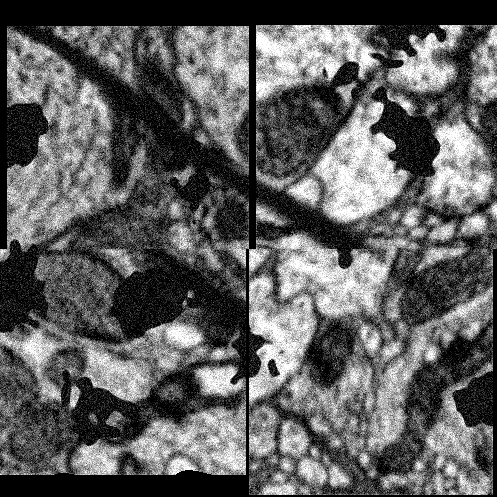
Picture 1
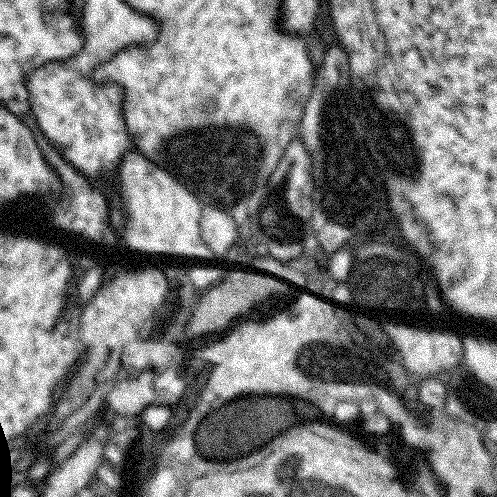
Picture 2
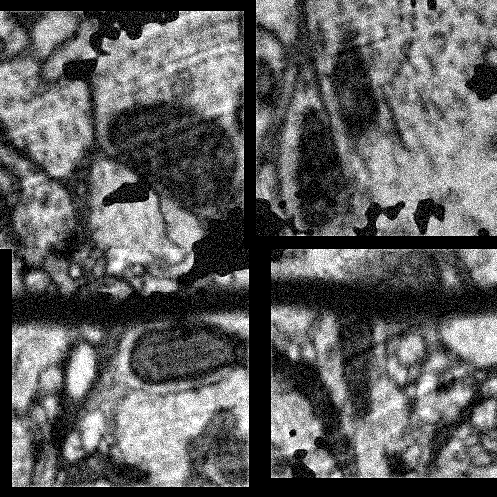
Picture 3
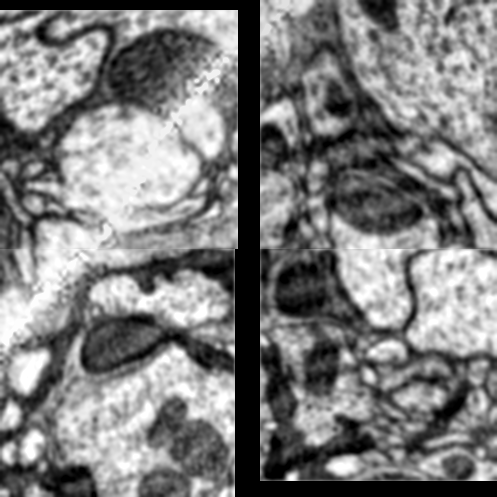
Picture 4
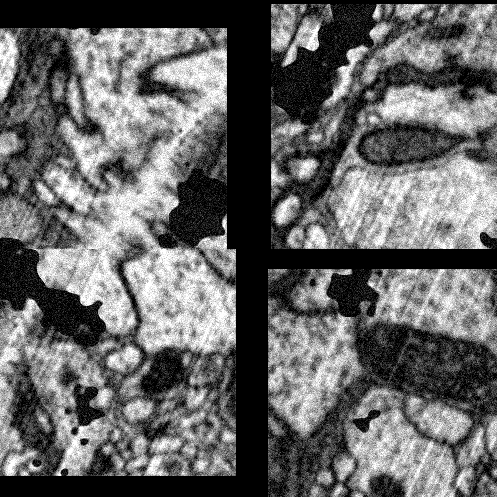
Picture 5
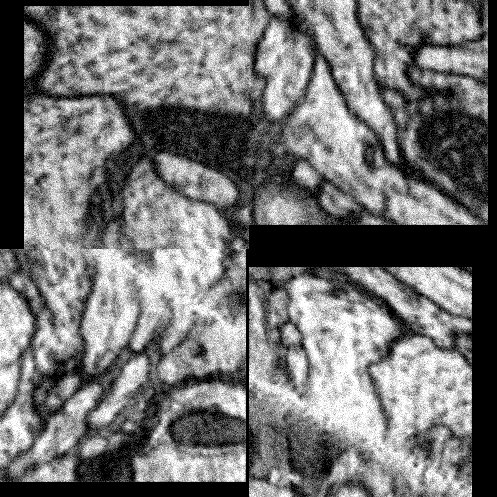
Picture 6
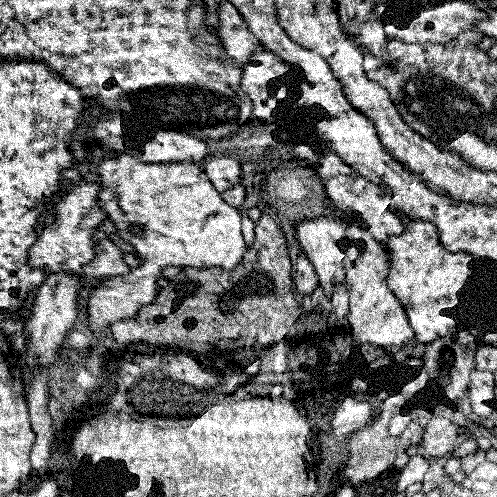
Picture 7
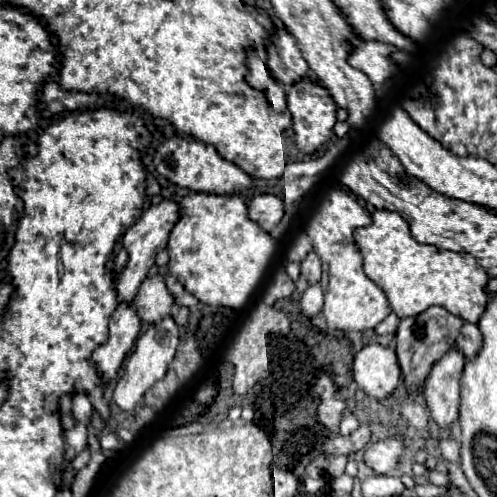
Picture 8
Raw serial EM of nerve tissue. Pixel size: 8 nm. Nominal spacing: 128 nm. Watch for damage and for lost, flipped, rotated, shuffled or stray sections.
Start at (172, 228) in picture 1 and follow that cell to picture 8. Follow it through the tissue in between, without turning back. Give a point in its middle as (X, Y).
(313, 302)

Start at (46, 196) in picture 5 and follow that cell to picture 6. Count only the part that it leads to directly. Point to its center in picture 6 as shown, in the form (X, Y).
(303, 173)

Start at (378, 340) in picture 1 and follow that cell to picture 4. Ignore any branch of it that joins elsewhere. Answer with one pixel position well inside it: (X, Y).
(391, 351)

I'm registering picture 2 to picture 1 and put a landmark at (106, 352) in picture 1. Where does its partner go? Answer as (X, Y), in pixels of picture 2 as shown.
(223, 488)

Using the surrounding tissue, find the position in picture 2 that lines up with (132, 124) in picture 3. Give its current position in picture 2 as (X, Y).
(168, 142)

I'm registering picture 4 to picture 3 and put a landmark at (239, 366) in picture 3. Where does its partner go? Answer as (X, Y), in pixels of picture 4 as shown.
(176, 346)

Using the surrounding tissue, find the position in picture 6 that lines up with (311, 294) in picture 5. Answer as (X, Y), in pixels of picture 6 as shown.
(77, 79)

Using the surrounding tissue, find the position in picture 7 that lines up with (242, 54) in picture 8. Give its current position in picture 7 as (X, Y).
(177, 7)

